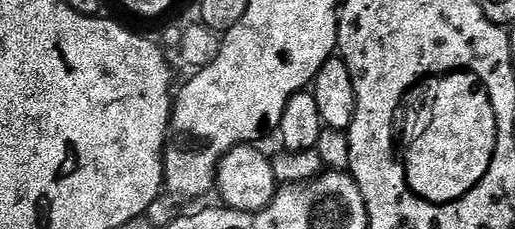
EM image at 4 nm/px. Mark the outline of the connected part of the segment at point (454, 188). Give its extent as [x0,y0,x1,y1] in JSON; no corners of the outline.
[405,71,497,203]

